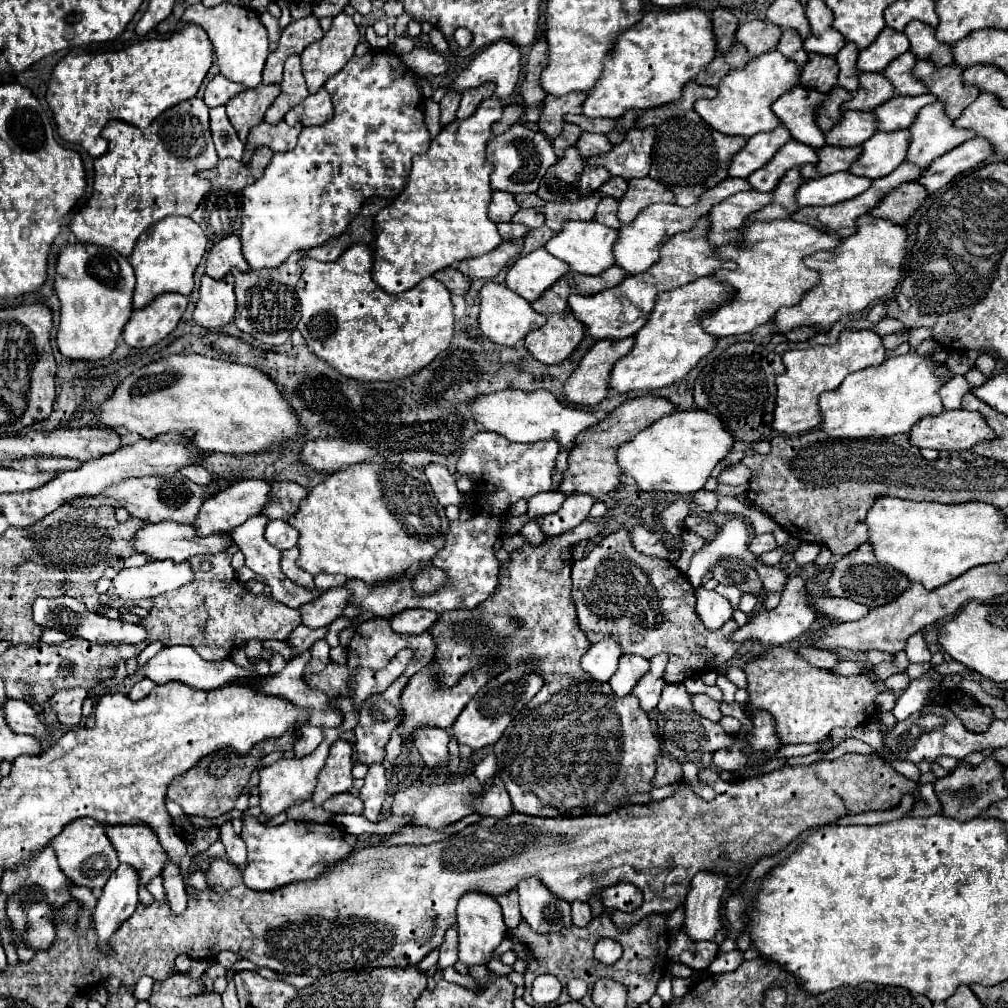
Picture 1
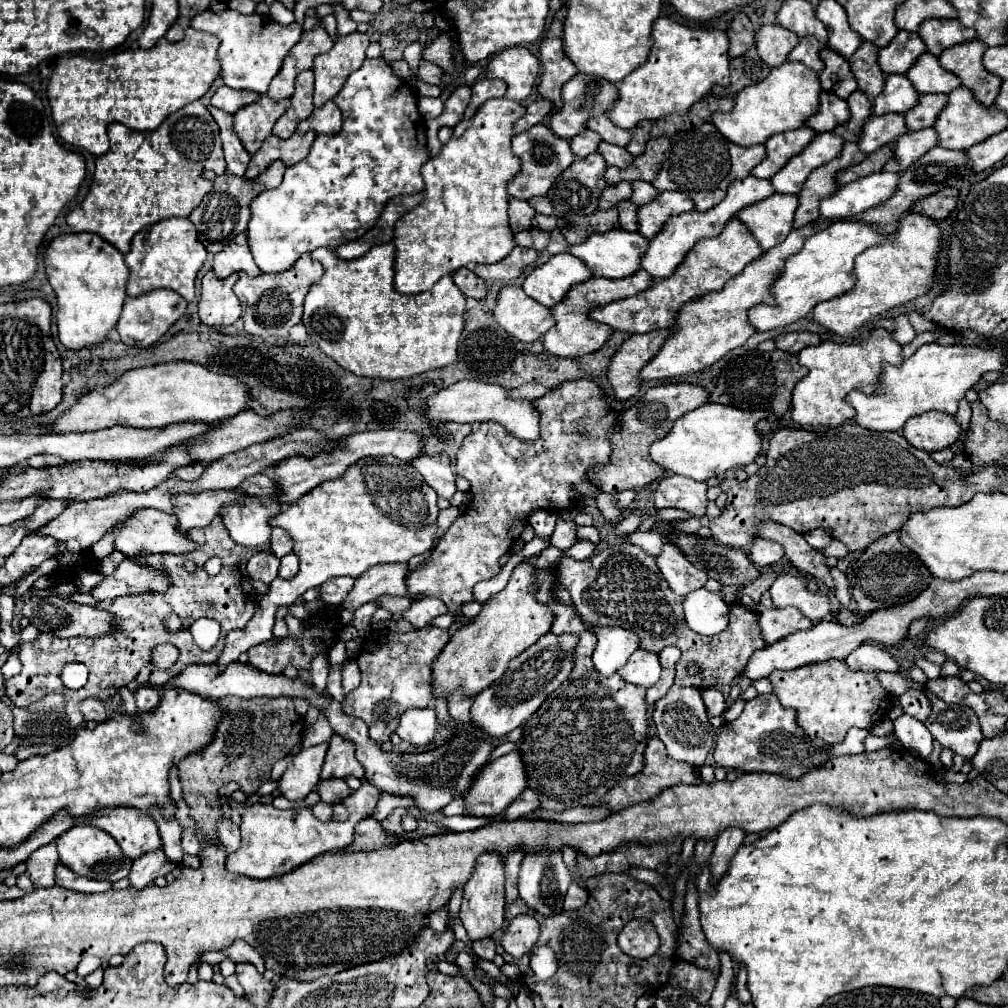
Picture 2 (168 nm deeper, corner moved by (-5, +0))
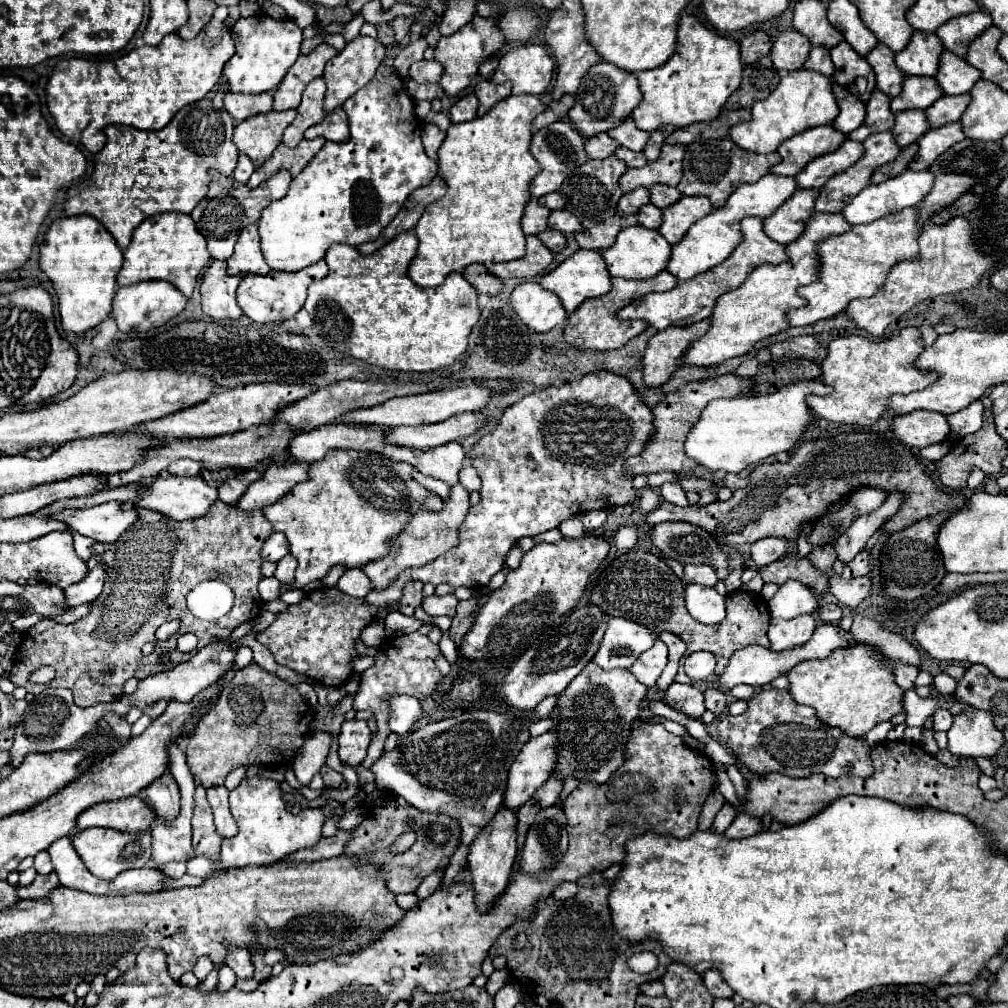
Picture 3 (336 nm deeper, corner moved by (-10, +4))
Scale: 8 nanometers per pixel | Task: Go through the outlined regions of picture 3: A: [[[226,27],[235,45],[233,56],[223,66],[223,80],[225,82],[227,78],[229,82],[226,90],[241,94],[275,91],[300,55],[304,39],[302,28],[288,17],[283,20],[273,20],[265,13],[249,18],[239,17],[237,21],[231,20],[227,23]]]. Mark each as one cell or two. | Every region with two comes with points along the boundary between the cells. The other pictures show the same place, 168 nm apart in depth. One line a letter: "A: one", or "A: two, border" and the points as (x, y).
A: one

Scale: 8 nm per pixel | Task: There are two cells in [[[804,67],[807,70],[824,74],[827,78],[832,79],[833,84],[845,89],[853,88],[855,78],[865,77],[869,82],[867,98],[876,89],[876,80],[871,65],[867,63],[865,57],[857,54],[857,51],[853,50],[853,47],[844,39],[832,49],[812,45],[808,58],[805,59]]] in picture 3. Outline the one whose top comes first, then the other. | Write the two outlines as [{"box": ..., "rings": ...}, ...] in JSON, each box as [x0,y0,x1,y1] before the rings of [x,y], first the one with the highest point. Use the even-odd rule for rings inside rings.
[{"box":[830,39,876,98],"rings":[[[844,39],[837,43],[837,46],[830,49],[830,56],[834,65],[831,77],[833,84],[845,89],[853,88],[855,78],[865,77],[869,82],[869,90],[867,90],[869,92],[867,98],[869,98],[873,90],[876,89],[876,80],[871,65],[867,63],[865,57],[857,54],[857,51],[853,50],[853,47]]]},{"box":[804,45,834,78],"rings":[[[812,45],[808,58],[805,59],[804,67],[807,70],[824,74],[827,78],[831,78],[834,65],[831,61],[830,48],[821,45]]]}]

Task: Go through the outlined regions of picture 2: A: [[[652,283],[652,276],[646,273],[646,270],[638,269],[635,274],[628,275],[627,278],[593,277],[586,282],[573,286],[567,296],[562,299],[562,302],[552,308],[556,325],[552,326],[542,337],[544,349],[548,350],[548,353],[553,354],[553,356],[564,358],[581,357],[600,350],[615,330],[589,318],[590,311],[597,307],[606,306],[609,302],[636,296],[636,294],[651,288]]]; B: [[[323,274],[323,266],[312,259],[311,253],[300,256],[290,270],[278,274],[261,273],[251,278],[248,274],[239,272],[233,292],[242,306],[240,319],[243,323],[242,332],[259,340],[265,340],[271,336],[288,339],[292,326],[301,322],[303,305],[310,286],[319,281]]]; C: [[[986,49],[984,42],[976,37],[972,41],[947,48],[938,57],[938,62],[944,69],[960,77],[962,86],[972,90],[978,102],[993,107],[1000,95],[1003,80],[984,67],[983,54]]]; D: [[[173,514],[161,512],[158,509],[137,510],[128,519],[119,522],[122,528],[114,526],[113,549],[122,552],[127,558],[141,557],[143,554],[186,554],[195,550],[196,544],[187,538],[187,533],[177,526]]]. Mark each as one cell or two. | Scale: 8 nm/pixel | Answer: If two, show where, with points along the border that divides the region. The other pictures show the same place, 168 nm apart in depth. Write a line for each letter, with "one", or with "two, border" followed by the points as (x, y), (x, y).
A: one
B: one
C: one
D: one

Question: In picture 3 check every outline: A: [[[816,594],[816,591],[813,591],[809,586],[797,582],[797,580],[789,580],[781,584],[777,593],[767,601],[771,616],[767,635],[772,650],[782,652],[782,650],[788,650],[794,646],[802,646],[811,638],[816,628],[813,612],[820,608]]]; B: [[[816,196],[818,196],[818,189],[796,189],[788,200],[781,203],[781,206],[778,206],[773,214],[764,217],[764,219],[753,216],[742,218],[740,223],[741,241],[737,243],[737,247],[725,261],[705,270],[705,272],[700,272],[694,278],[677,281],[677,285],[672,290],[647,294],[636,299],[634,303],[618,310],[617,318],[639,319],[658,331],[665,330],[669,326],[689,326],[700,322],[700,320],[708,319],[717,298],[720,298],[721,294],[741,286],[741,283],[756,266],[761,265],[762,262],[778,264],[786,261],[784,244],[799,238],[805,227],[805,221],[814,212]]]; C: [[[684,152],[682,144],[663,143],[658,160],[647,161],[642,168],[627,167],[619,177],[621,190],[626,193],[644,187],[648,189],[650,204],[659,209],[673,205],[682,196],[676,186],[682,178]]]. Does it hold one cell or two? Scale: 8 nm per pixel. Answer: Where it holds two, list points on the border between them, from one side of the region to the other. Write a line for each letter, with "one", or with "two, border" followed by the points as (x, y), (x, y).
A: two, border (812, 615), (810, 613), (803, 613), (788, 618), (771, 617)
B: two, border (762, 219), (761, 225), (764, 233), (783, 245)
C: two, border (675, 187), (665, 183), (657, 183), (648, 189)

